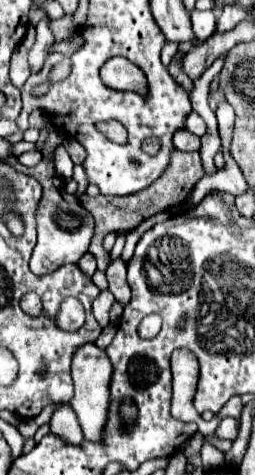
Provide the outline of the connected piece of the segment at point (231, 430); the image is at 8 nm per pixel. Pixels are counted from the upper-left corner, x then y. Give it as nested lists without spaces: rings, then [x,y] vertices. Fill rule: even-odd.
[[[223,418],[213,436],[217,440],[225,440],[225,438],[235,440],[235,436],[237,436],[237,422],[235,422],[235,418]]]

